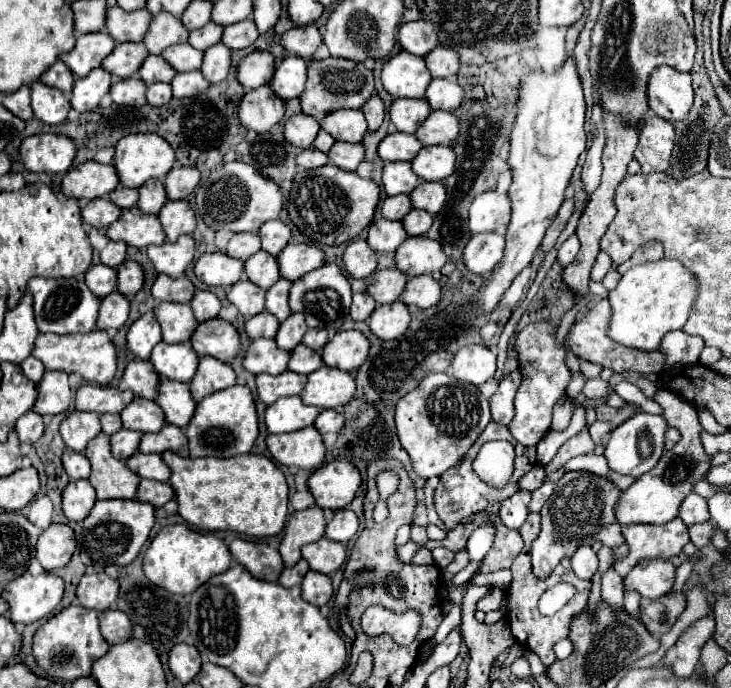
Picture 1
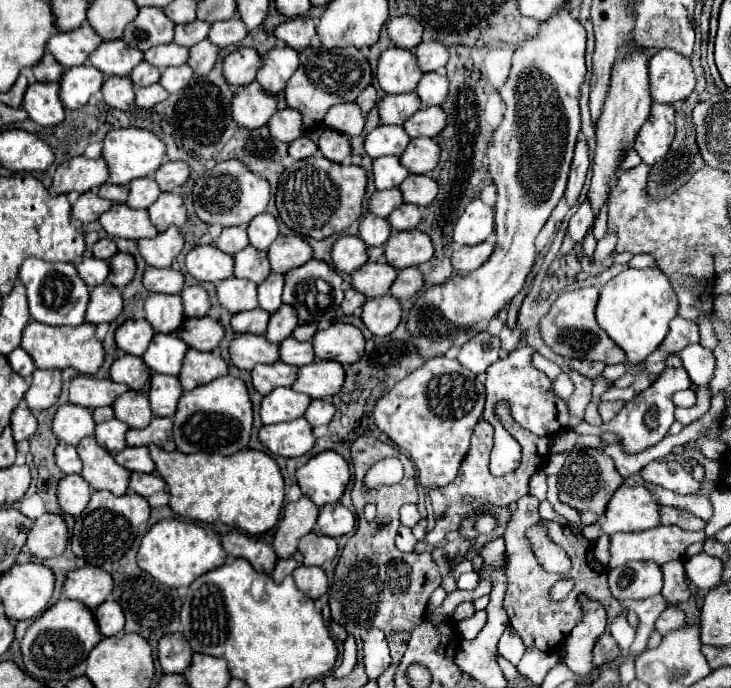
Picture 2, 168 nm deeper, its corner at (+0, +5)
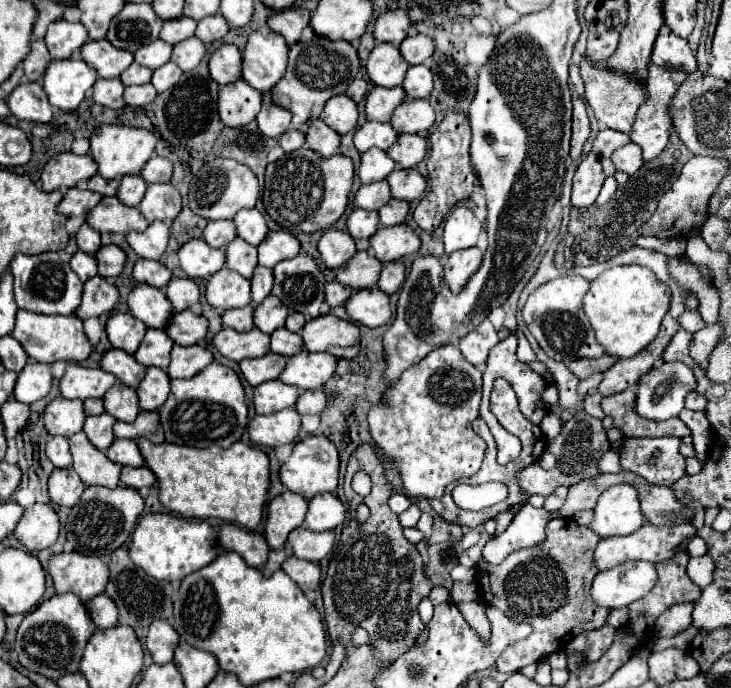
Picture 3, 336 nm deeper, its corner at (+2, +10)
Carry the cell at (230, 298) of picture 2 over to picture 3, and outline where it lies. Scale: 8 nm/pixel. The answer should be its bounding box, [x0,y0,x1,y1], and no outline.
[205,269,251,311]

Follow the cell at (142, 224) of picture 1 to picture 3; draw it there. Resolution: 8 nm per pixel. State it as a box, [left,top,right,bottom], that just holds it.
[87,197,147,233]

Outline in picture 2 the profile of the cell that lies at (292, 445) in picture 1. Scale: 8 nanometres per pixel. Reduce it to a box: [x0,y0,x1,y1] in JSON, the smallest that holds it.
[259,418,315,458]

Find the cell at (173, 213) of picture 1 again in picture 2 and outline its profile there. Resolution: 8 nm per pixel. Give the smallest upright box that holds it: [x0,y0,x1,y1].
[149,192,187,232]

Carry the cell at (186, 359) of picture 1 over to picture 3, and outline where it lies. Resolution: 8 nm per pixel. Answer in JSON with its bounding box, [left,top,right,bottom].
[135,329,173,369]

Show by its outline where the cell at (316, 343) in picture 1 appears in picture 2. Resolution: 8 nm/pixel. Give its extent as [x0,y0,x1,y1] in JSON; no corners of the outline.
[293,322,317,342]

